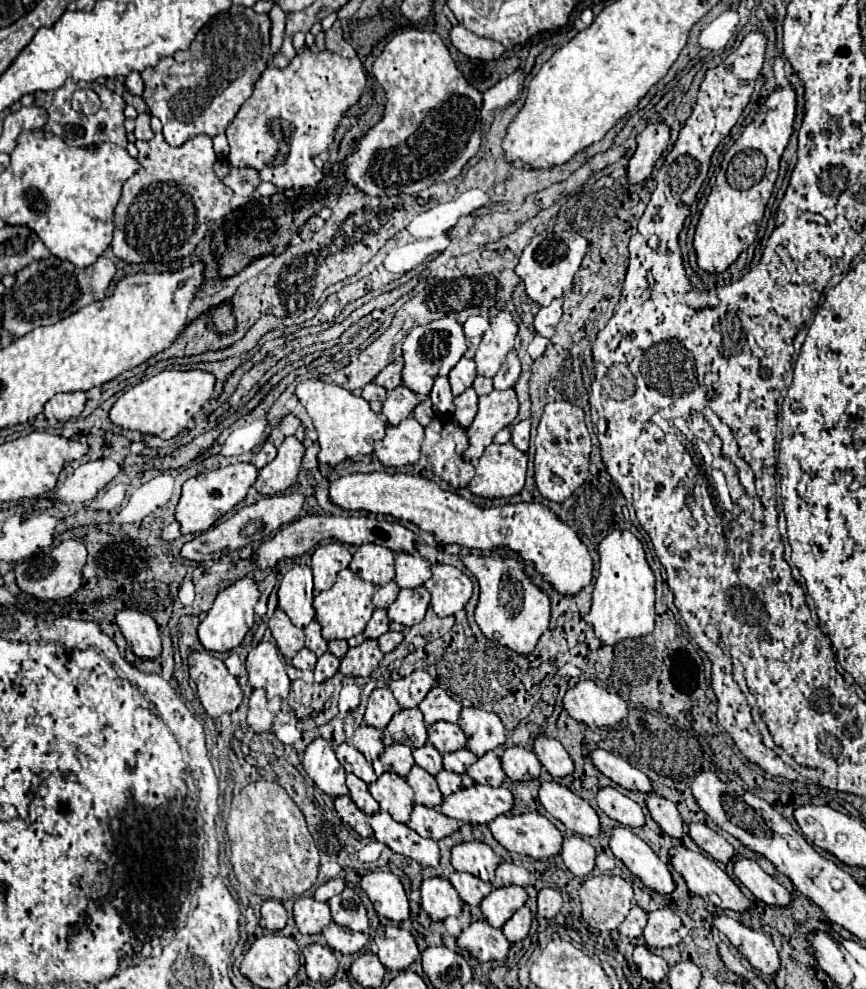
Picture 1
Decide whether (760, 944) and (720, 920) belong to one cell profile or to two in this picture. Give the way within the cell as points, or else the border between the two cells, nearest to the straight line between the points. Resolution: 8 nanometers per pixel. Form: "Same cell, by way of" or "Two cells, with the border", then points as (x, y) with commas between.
Same cell, by way of (741, 930)

